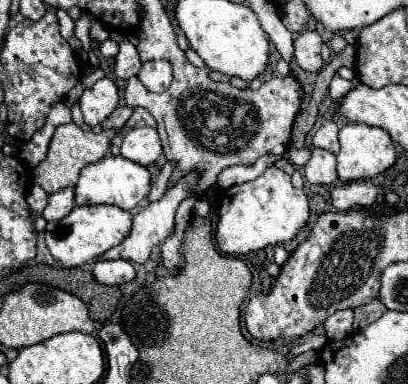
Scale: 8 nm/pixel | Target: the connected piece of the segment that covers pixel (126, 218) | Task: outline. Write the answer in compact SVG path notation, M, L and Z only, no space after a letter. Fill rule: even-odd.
M106 204L74 206L74 210L66 218L46 224L44 238L54 260L58 260L64 268L78 268L88 260L92 262L94 258L102 256L114 244L120 244L124 236L130 232L130 226L132 226L132 214L118 206L106 206Z

